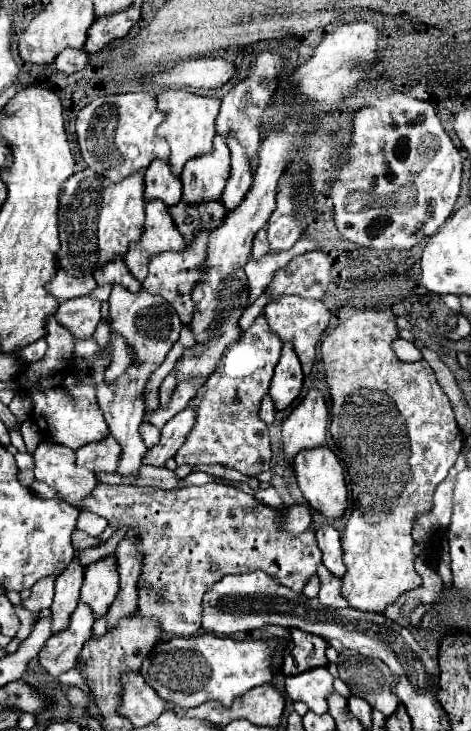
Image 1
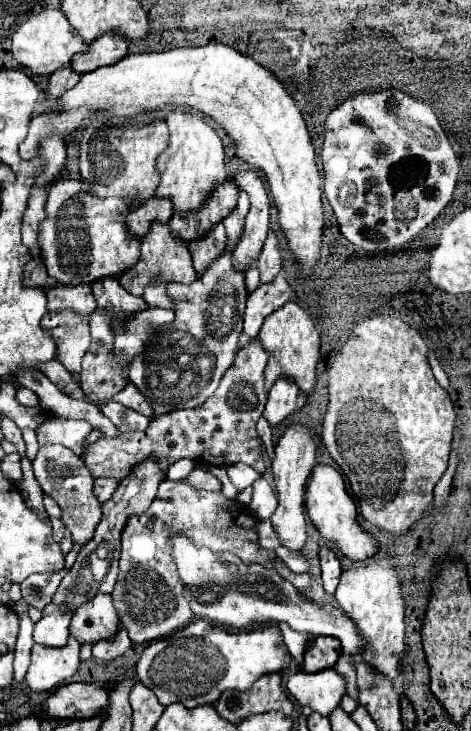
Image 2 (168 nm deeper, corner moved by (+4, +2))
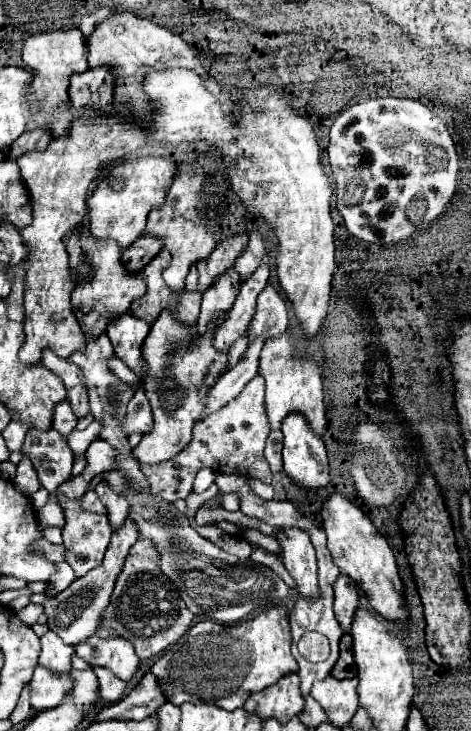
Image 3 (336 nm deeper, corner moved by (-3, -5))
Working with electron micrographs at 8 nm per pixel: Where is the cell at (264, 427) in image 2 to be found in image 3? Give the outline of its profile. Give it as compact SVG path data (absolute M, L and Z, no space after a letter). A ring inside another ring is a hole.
M272 431L268 441L266 441L266 459L270 463L272 473L280 473L282 471L282 433L280 431Z

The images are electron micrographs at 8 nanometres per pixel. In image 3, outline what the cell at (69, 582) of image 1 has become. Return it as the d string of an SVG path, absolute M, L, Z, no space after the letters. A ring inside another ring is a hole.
M48 631L42 637L42 651L40 651L38 665L46 667L48 671L54 671L58 675L72 671L72 665L70 665L72 653L74 653L74 647L66 645L56 633Z

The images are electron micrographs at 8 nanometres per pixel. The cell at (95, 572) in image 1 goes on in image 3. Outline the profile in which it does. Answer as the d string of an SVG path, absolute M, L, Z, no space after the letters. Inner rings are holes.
M92 635L76 647L76 655L90 667L106 667L108 671L114 671L122 681L130 681L140 665L132 643L122 637L98 639L98 635Z

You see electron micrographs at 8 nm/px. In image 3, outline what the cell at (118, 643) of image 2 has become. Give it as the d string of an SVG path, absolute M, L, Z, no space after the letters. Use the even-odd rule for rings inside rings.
M94 667L94 673L96 673L96 677L100 679L102 699L104 699L106 703L116 703L116 701L120 701L122 695L124 695L126 683L120 681L114 673L110 673L108 669L102 669L102 667Z

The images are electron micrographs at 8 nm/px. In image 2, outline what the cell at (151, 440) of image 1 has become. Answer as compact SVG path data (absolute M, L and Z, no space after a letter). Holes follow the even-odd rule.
M109 402L101 408L101 414L109 416L109 420L117 426L117 430L121 432L131 432L131 430L145 430L147 424L149 424L149 418L145 418L143 414L131 410L131 408L125 408L117 402Z

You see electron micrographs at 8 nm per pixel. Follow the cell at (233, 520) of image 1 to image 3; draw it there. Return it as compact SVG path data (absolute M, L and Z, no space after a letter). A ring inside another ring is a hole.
M138 541L136 545L132 545L122 565L114 595L110 597L110 603L102 613L96 633L110 635L110 631L114 631L114 635L122 635L122 639L128 639L134 645L134 651L140 659L154 657L166 647L174 645L192 625L194 615L178 597L180 593L174 583L162 571L158 571L158 551L154 549L154 545Z

